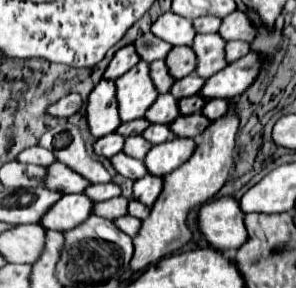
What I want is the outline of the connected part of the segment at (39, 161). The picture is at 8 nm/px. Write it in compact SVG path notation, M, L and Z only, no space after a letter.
M34 145L34 147L24 149L24 151L16 157L16 161L20 161L20 163L36 163L36 165L48 167L50 163L54 163L54 155L50 155L50 151L42 149L42 147Z

